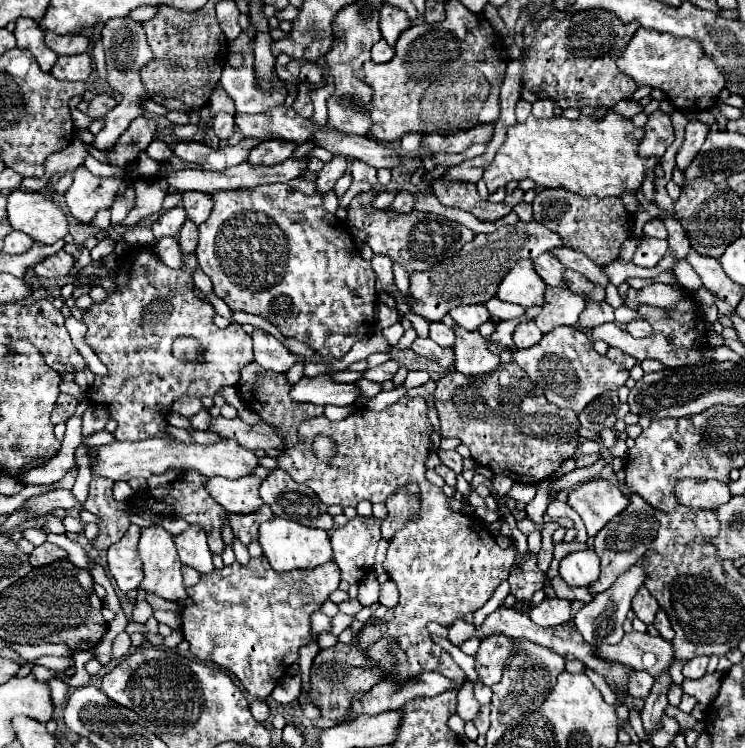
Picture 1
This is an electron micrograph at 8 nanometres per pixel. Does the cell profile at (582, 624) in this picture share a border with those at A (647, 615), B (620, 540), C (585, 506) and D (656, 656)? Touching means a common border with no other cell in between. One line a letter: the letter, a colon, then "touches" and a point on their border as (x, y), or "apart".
A: touches (634, 595)
B: touches (617, 577)
C: apart
D: touches (612, 644)

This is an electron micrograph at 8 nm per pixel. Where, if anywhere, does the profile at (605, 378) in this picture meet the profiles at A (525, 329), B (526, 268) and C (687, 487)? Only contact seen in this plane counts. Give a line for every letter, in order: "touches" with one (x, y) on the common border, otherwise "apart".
A: touches (533, 345)
B: apart
C: apart

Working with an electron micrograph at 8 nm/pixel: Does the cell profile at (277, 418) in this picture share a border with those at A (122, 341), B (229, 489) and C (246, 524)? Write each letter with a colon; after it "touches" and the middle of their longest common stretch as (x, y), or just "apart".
A: touches (240, 371)
B: apart
C: apart

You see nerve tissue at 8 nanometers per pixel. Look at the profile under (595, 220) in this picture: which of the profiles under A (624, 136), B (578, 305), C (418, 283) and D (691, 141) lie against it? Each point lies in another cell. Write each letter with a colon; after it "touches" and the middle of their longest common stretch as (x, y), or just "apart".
A: touches (579, 194)
B: apart
C: touches (551, 229)
D: apart

